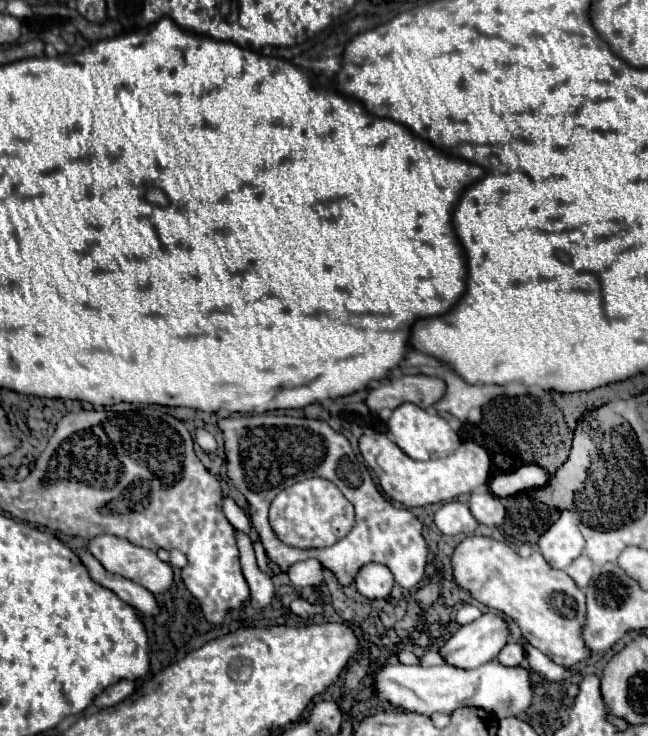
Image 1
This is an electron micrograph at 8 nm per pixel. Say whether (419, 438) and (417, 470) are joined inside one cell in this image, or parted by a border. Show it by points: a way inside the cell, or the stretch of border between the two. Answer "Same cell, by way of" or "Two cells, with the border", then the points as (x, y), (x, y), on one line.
Two cells, with the border (388, 434), (408, 457), (418, 461), (448, 457), (461, 445)

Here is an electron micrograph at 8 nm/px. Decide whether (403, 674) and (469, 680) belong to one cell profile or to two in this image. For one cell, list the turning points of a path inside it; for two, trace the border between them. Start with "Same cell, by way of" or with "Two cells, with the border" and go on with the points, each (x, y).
Same cell, by way of (431, 686)

